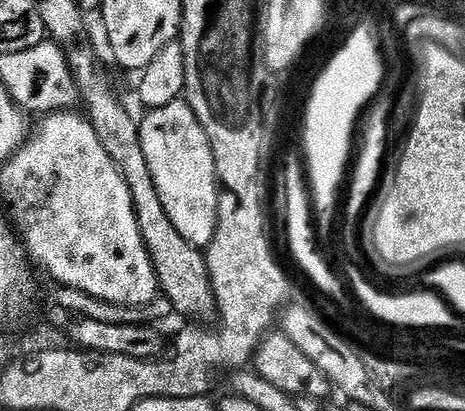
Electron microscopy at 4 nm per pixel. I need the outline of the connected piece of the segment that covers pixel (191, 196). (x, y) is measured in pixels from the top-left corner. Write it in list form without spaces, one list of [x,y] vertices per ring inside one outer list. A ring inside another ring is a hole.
[[[177,101],[149,110],[147,114],[139,120],[142,153],[146,153],[146,165],[150,165],[150,177],[154,177],[158,197],[162,197],[166,217],[174,221],[174,229],[186,241],[207,248],[216,232],[218,209],[218,182],[210,141],[187,102]]]

